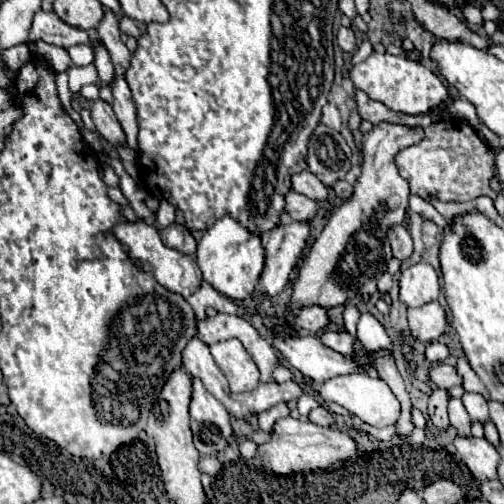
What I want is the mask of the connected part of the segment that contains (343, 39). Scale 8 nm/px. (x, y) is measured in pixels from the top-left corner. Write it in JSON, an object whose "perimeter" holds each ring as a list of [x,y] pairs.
{"perimeter":[[[341,26],[339,32],[337,32],[337,42],[339,42],[343,52],[355,52],[355,48],[357,48],[357,38],[355,38],[351,28]]]}

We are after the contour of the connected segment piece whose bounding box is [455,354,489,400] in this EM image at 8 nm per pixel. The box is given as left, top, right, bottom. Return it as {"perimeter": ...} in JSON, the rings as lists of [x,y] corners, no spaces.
{"perimeter":[[[463,354],[457,356],[457,366],[455,366],[455,368],[457,368],[457,372],[459,372],[461,380],[463,380],[463,388],[465,388],[465,390],[469,390],[469,392],[479,392],[479,394],[485,396],[485,400],[489,400],[489,394],[487,394],[485,386],[481,384],[479,376],[473,372],[473,368],[469,366],[469,362],[465,360]]]}

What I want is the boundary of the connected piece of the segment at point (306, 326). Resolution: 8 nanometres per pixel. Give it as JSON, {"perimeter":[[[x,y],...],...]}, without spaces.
{"perimeter":[[[305,308],[305,312],[299,312],[295,322],[303,330],[317,332],[317,330],[327,330],[331,324],[331,318],[325,308]]]}

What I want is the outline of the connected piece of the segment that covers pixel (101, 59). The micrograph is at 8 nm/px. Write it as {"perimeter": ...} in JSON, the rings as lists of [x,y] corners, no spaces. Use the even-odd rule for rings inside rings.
{"perimeter":[[[91,36],[91,44],[95,48],[95,68],[97,68],[99,80],[109,84],[109,80],[113,80],[113,76],[115,76],[115,70],[113,70],[113,64],[111,64],[111,56],[109,56],[105,44],[97,36]]]}

